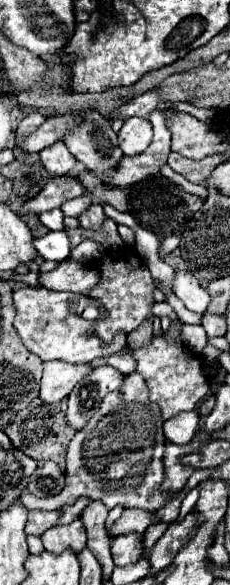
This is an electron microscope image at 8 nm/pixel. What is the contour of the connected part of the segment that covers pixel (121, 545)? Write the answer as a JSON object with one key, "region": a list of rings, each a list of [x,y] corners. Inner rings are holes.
{"region":[[[128,533],[112,539],[112,557],[116,565],[134,563],[142,557],[142,553],[144,553],[142,539],[136,533]]]}

